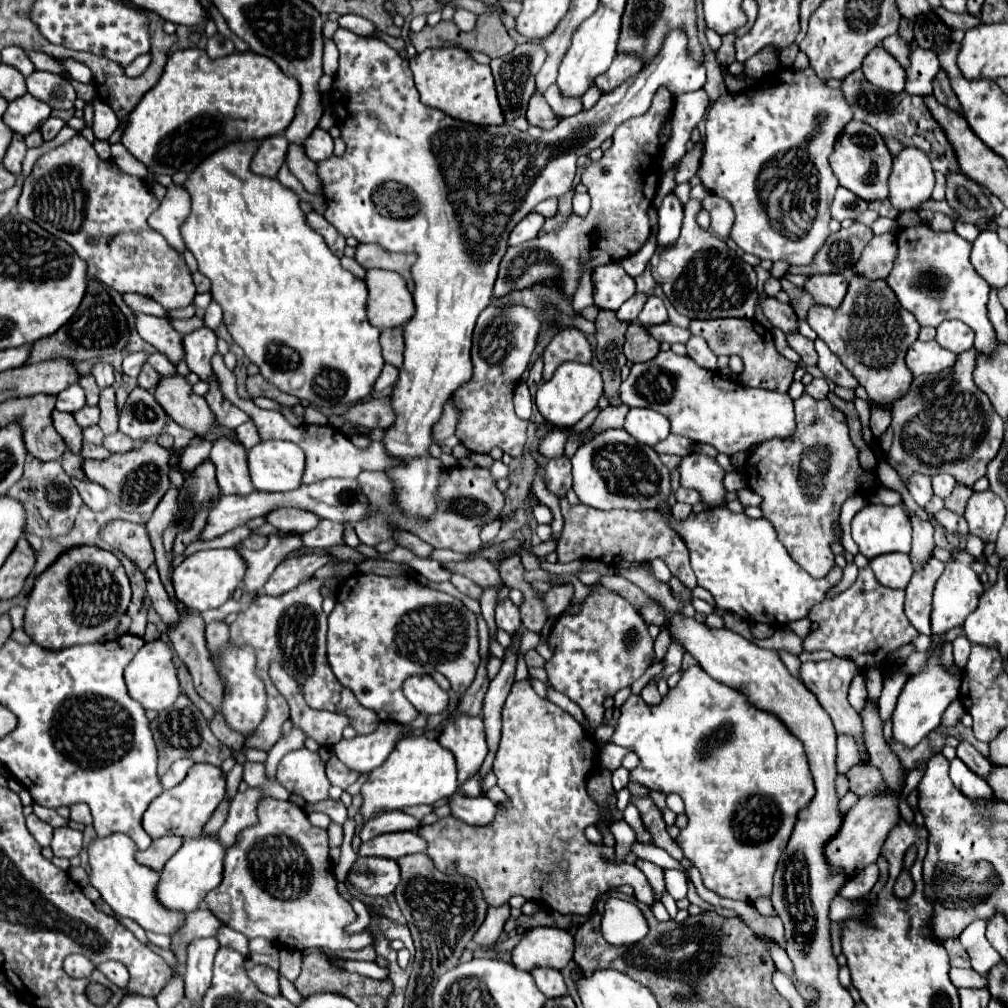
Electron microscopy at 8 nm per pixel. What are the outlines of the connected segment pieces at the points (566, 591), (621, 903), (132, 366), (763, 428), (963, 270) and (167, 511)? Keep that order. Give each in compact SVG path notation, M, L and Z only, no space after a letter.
M568 583L560 588L550 588L544 594L548 619L559 616L565 610L573 593L574 587L571 583Z
M610 898L602 916L602 936L612 942L636 944L648 934L648 922L640 908L628 900Z
M134 352L134 354L126 356L124 362L122 362L122 374L136 378L140 374L140 368L142 368L142 364L146 360L148 360L148 352Z
M672 350L660 352L650 362L634 364L630 376L620 386L620 400L626 406L652 408L664 414L672 424L672 432L694 442L712 444L728 456L764 440L790 438L796 432L792 398L788 394L722 380L718 372L704 370L692 358L678 356Z
M928 224L918 228L898 230L898 260L886 278L900 304L910 310L920 326L938 326L944 320L956 318L976 332L974 348L990 354L996 348L996 330L988 320L986 304L990 286L974 272L970 264L972 244L956 232L934 232Z
M170 486L170 490L164 494L160 504L156 506L154 514L146 522L150 542L156 552L156 566L162 578L162 584L172 600L172 604L178 610L178 600L174 598L174 588L172 588L172 560L174 560L174 538L176 538L176 514L178 514L178 488Z

